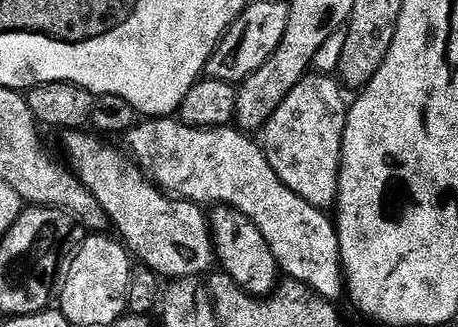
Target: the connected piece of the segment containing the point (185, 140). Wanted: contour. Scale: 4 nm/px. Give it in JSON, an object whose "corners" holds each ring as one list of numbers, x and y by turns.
{"corners":[[152,117,141,122,131,132,132,149,139,166,155,179,167,192,175,193,191,202,201,205,227,205,238,208,241,213,262,233,262,237,276,258,279,270,287,278,297,279,299,283,315,291,329,301,336,301,345,294,344,273,340,266,340,246,336,236,335,222,325,212,314,205,302,201,274,173,270,161,264,156,263,146,256,143,251,134,235,126,227,127,190,127,176,117]]}

